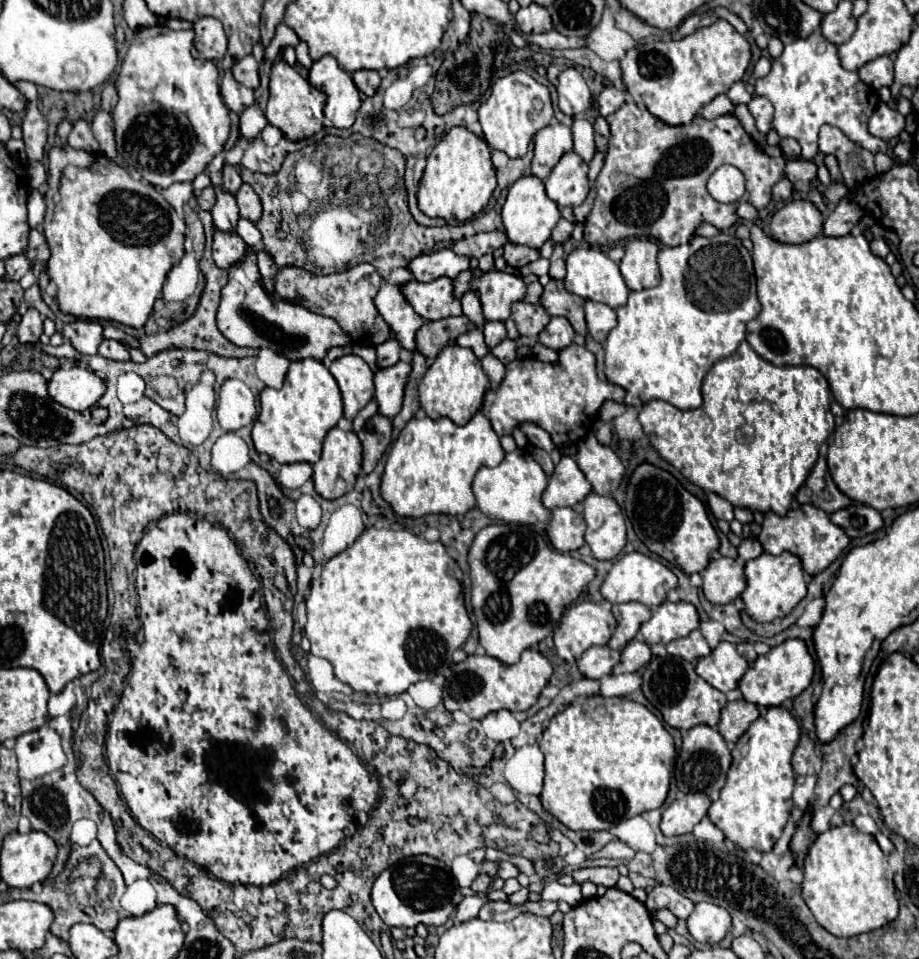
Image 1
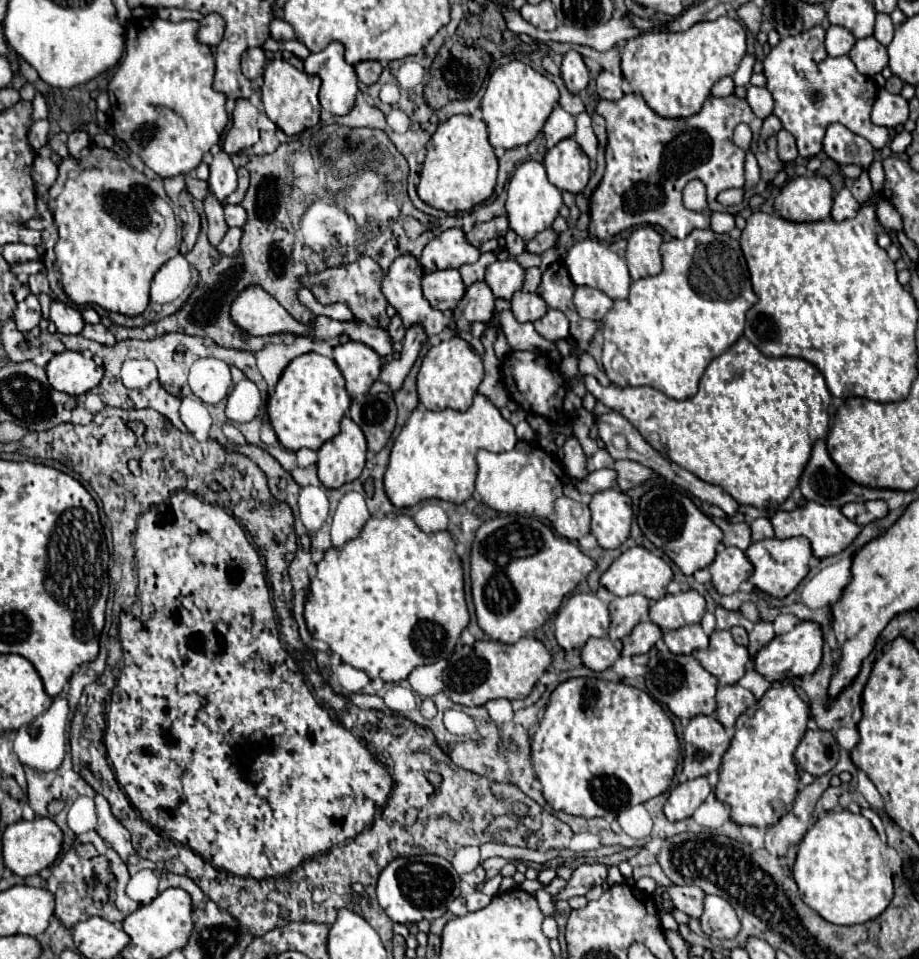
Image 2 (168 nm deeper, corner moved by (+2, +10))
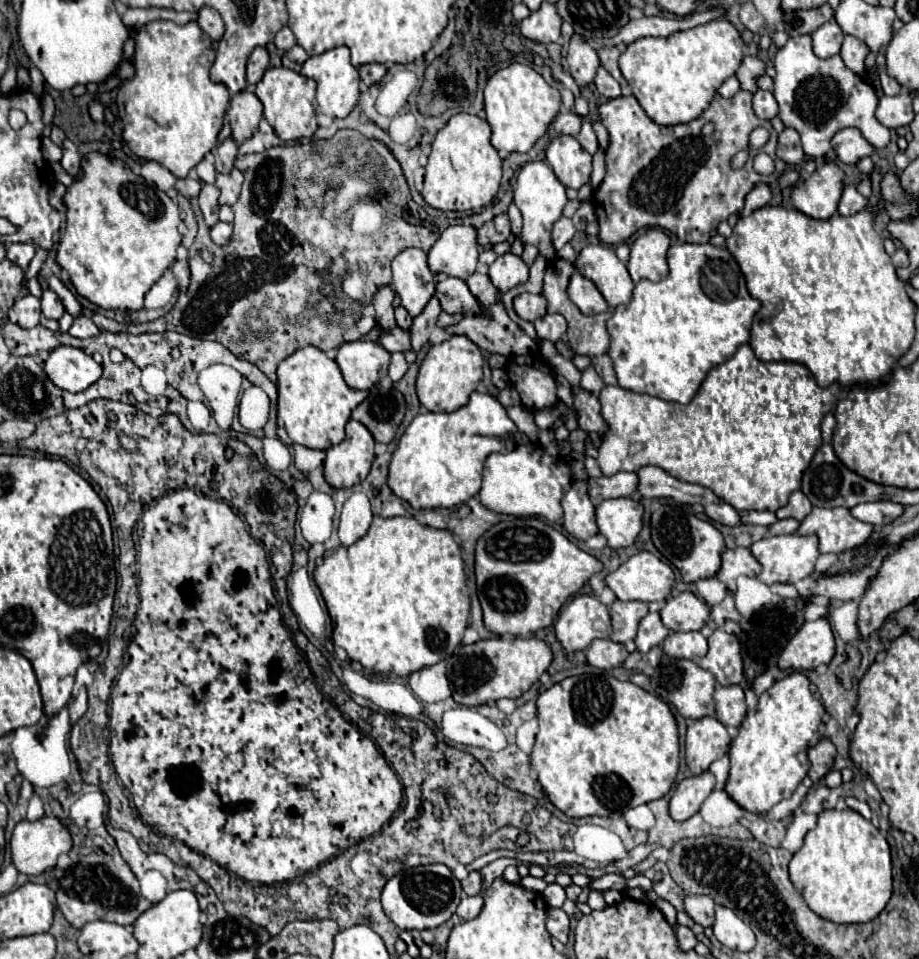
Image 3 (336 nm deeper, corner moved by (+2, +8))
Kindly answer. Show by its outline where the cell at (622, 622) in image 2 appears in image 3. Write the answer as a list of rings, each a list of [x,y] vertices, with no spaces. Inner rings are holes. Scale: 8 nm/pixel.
[[[615,600],[611,604],[609,614],[611,614],[611,620],[613,620],[611,640],[613,642],[627,642],[627,640],[635,638],[637,626],[639,626],[641,618],[647,614],[647,602]]]

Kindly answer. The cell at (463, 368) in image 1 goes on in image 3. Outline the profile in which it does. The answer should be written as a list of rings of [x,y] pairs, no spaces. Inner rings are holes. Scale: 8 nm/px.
[[[451,336],[449,340],[435,344],[429,348],[427,356],[421,362],[419,374],[417,374],[417,396],[419,402],[429,410],[429,412],[455,412],[459,408],[463,408],[469,402],[469,396],[477,390],[481,378],[483,378],[483,354],[479,350],[479,346],[475,346],[467,336]]]

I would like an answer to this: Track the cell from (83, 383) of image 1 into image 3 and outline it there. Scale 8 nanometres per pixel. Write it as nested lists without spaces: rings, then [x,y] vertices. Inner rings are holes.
[[[57,346],[45,360],[45,374],[49,380],[67,392],[81,392],[101,378],[101,364],[97,364],[81,348]]]

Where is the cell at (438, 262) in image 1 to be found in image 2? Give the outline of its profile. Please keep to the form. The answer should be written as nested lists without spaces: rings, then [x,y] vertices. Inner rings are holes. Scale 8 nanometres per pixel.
[[[449,228],[435,236],[423,248],[419,264],[425,268],[425,272],[435,272],[447,268],[461,268],[463,264],[477,262],[479,256],[479,248],[467,242],[465,232],[461,228]]]

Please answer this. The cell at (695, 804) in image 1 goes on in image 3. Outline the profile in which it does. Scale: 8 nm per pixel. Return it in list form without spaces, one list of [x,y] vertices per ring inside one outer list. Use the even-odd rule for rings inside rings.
[[[703,772],[701,776],[685,778],[677,784],[671,800],[669,800],[669,814],[673,820],[683,822],[689,820],[693,814],[699,812],[703,800],[713,792],[715,776],[711,772]]]

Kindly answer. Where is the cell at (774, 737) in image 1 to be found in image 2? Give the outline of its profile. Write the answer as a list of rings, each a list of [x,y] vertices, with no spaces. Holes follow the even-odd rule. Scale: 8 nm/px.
[[[793,684],[783,686],[771,686],[761,700],[757,700],[755,706],[745,710],[745,714],[739,716],[735,724],[735,736],[731,740],[729,750],[723,756],[723,764],[719,770],[719,784],[715,788],[715,796],[731,806],[731,820],[735,824],[749,824],[757,826],[759,830],[769,828],[771,824],[777,824],[783,814],[787,814],[793,808],[793,800],[799,788],[799,770],[793,758],[795,748],[799,746],[801,738],[805,736],[807,722],[809,722],[809,706],[801,700]]]

